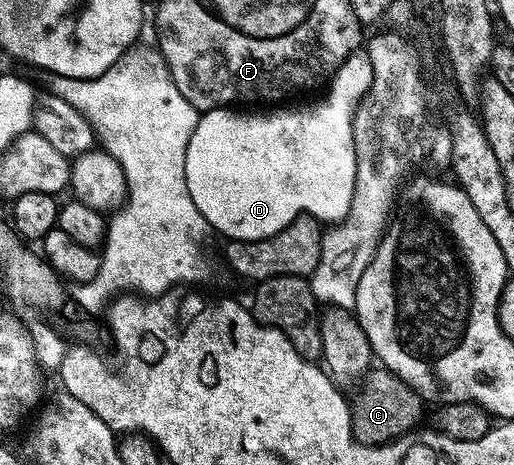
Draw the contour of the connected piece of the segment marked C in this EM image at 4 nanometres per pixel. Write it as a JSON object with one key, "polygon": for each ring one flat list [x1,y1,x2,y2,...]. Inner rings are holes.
{"polygon":[[372,366,358,377,359,389,350,393,351,433,362,444,389,444,406,436,416,427,415,423,423,416,425,401,418,392,414,392,400,376,394,376,389,369]]}

